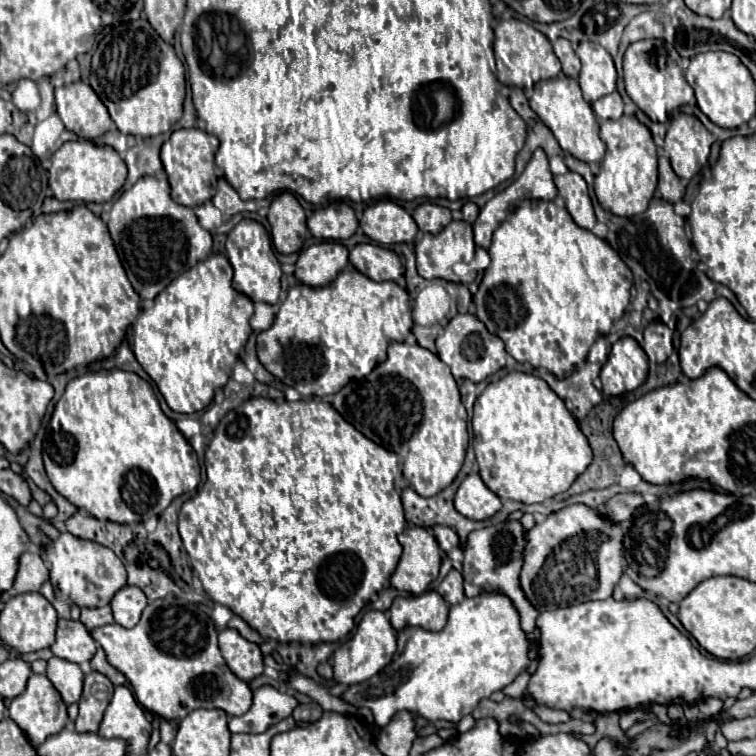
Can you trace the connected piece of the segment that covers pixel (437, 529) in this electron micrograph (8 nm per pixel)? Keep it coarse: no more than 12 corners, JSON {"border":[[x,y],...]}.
{"border":[[435,525],[433,533],[443,551],[459,545],[451,527]]}

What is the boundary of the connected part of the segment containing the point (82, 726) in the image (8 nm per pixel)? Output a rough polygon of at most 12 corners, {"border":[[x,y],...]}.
{"border":[[85,675],[75,731],[97,733],[113,683]]}

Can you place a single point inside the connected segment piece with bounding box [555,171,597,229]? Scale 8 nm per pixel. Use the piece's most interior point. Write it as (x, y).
(572, 187)

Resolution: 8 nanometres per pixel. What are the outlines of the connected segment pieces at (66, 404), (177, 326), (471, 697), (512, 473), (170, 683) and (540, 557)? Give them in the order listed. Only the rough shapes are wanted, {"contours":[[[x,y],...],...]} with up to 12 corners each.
{"contours":[[[67,385],[43,439],[51,485],[137,523],[200,466],[151,385]],[[213,253],[133,323],[133,353],[177,413],[213,401],[253,301]],[[501,593],[407,627],[393,661],[341,699],[459,721],[529,665]],[[511,371],[475,401],[473,447],[501,499],[541,503],[593,451],[557,393]],[[151,601],[139,623],[89,631],[163,719],[243,715],[251,689],[207,613]],[[569,505],[527,531],[539,611],[611,597],[621,525]]]}

